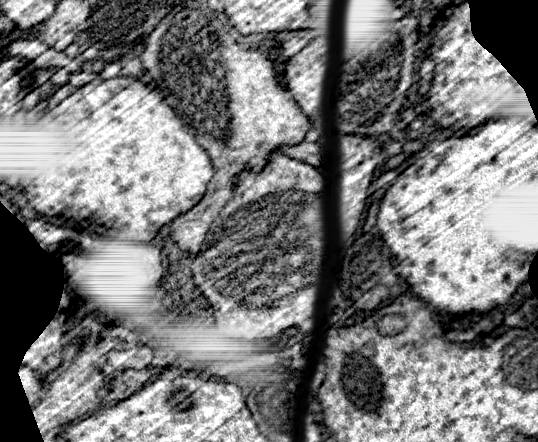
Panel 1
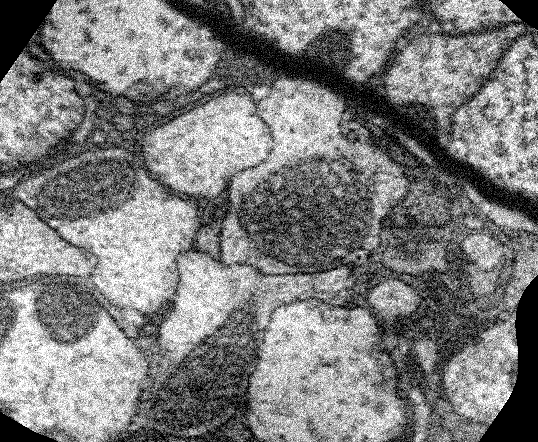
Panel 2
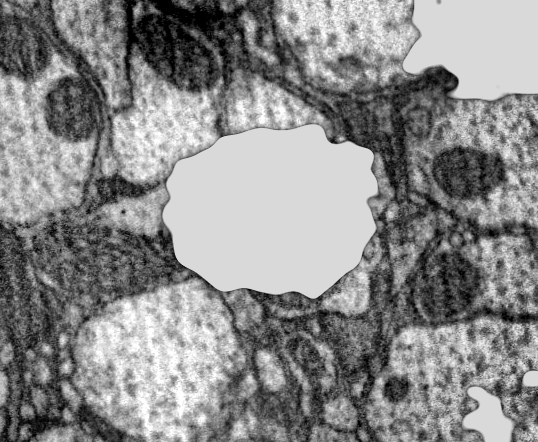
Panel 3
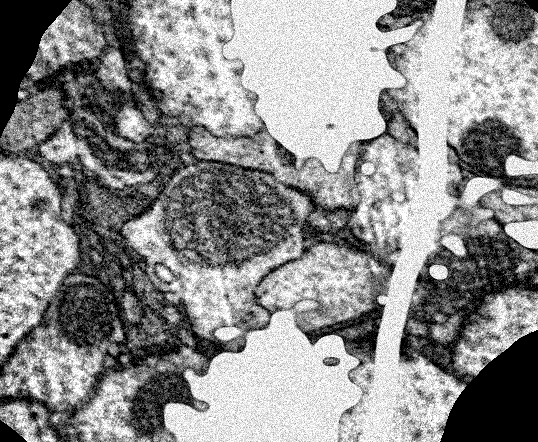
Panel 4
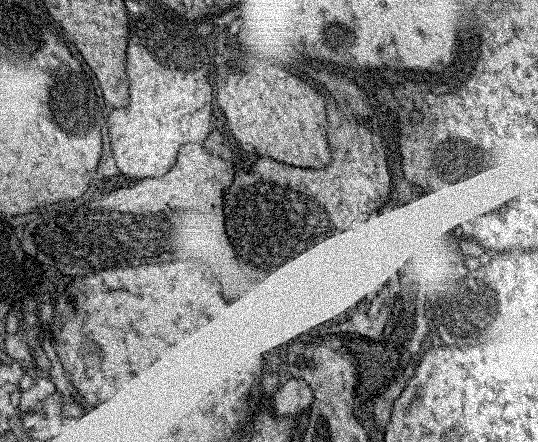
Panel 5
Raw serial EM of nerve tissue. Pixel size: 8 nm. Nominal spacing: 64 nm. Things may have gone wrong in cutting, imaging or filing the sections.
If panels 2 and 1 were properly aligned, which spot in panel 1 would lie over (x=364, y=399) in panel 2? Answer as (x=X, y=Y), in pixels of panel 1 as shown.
(x=78, y=190)

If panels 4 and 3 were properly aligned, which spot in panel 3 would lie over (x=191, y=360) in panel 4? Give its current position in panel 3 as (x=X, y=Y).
(x=417, y=176)

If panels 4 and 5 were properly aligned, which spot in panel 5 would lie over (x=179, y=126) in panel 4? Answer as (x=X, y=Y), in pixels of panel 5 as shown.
(x=262, y=362)

